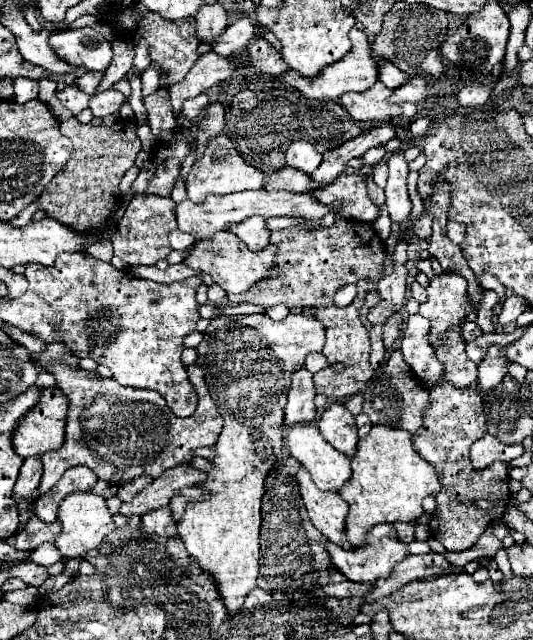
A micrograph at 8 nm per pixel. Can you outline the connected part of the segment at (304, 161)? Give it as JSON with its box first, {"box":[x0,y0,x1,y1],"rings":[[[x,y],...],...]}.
{"box":[286,139,322,173],"rings":[[[304,139],[294,141],[288,151],[286,151],[286,165],[312,173],[316,167],[320,167],[322,163],[322,153],[316,151],[316,147]]]}

